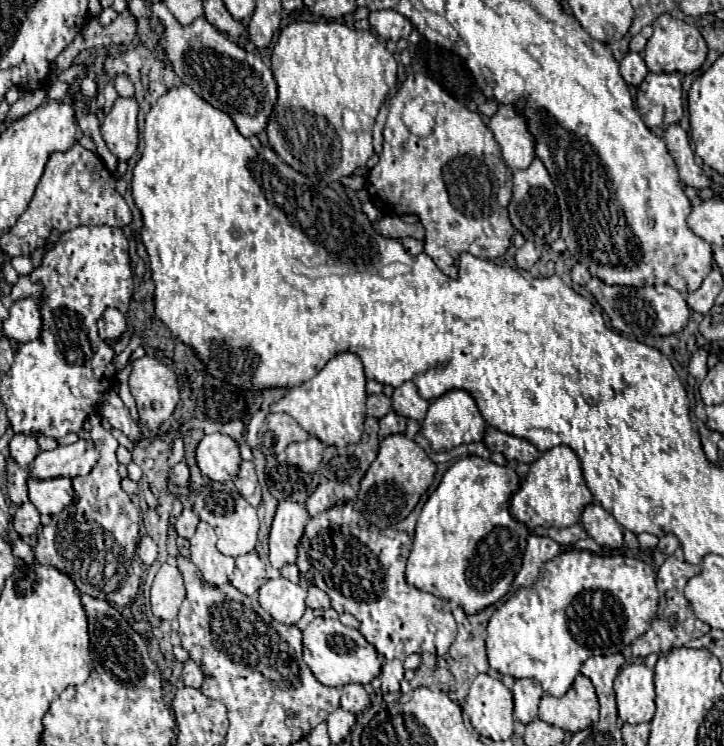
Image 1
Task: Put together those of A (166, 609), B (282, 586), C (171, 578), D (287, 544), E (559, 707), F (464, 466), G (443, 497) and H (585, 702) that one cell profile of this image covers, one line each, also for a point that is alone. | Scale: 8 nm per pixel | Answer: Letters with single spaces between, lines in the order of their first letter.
A C
B
D
E H
F G

